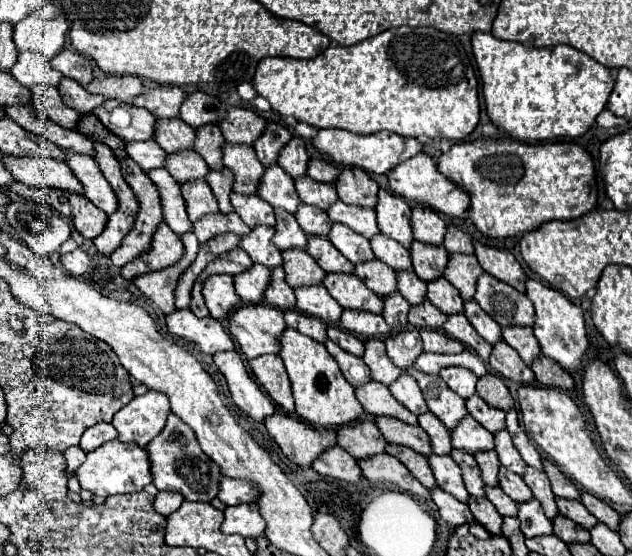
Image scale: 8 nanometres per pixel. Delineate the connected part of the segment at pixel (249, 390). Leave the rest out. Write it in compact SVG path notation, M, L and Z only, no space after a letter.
M224 351L214 357L214 363L222 371L222 375L228 381L230 395L234 403L250 415L254 421L264 423L270 415L276 413L276 407L268 399L268 395L262 393L262 389L256 385L256 381L248 375L244 361L236 351Z

